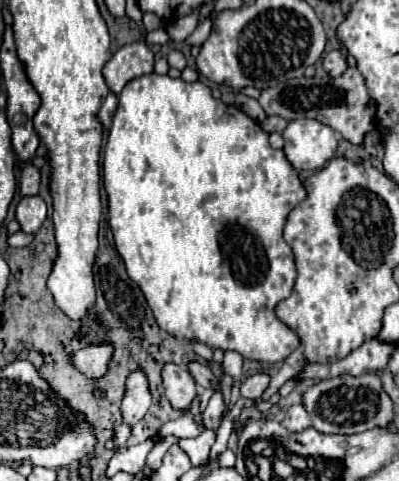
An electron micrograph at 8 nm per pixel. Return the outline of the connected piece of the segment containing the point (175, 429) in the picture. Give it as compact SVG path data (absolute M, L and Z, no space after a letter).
M189 413L189 415L179 417L177 421L169 421L169 423L161 425L161 427L151 435L151 439L153 439L153 441L159 441L159 439L171 435L171 433L173 433L173 435L179 435L179 437L197 437L197 435L201 433L201 427L195 423L193 413Z

